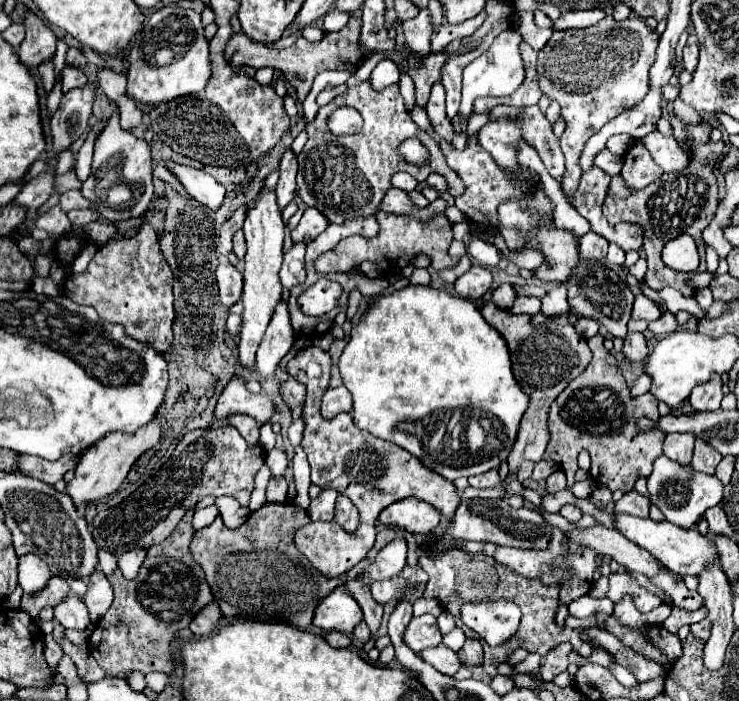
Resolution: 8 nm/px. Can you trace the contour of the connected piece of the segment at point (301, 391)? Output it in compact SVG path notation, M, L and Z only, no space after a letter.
M289 377L281 383L281 397L289 409L295 409L305 401L305 385L301 385L297 379Z

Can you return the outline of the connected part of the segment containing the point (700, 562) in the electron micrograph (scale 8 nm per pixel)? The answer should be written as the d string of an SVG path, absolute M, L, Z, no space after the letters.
M613 513L613 519L615 519L615 529L623 537L633 541L641 549L649 551L659 563L663 563L669 571L673 571L677 575L699 575L717 557L715 543L711 543L697 529L685 531L685 529L681 529L681 527L669 523L669 521L657 523L653 519L641 519L641 517L625 515L625 513Z

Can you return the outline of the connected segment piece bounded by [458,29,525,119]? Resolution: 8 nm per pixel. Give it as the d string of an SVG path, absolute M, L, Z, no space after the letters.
M503 31L499 37L495 37L491 49L477 57L473 63L469 63L463 71L462 78L462 98L461 105L458 111L461 119L469 119L469 115L473 113L473 104L477 97L481 95L491 95L491 97L505 97L511 95L513 91L519 89L519 85L525 79L525 69L523 69L523 61L519 55L519 43L523 41L523 37L515 31Z

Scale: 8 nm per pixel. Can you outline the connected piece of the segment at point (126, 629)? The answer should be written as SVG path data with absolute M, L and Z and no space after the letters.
M194 508L185 513L177 529L159 545L149 547L143 567L135 579L125 579L119 569L107 575L113 587L113 603L101 617L97 631L89 637L89 653L107 671L109 677L127 677L131 671L171 673L173 661L169 643L179 629L189 627L191 619L213 601L211 589L205 583L205 573L193 563L189 541L193 537L191 517Z

